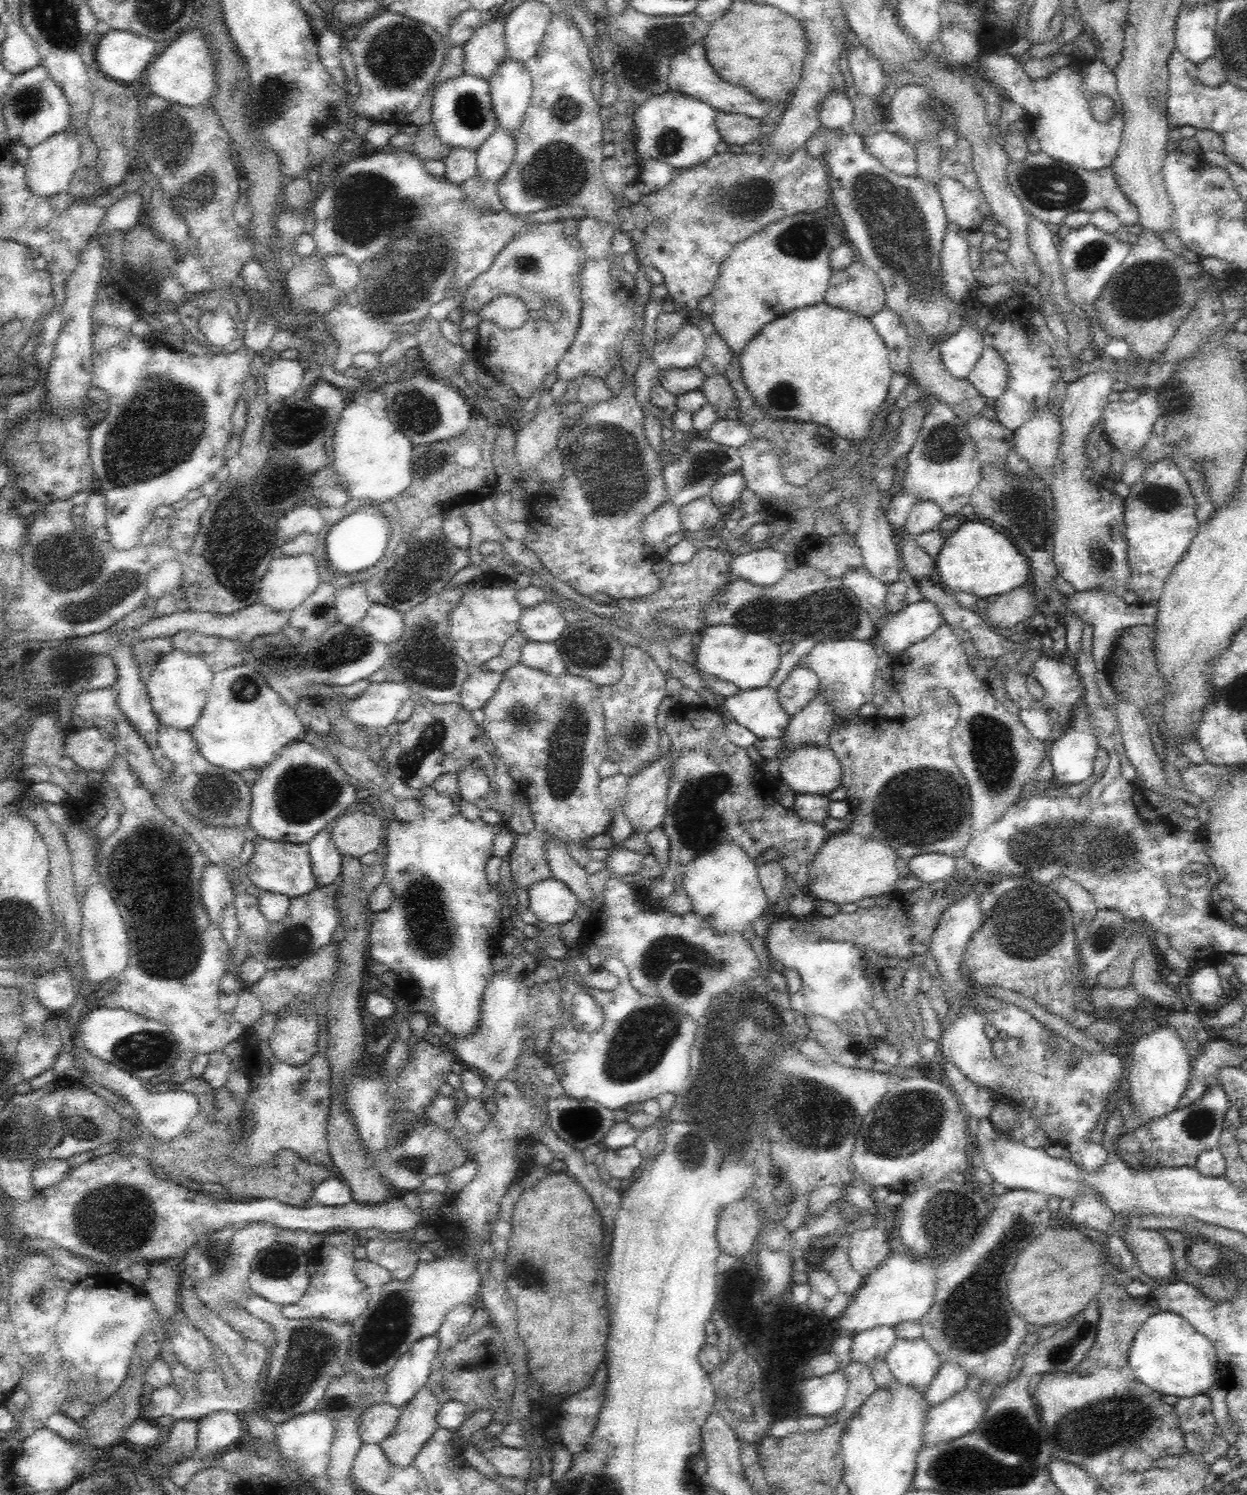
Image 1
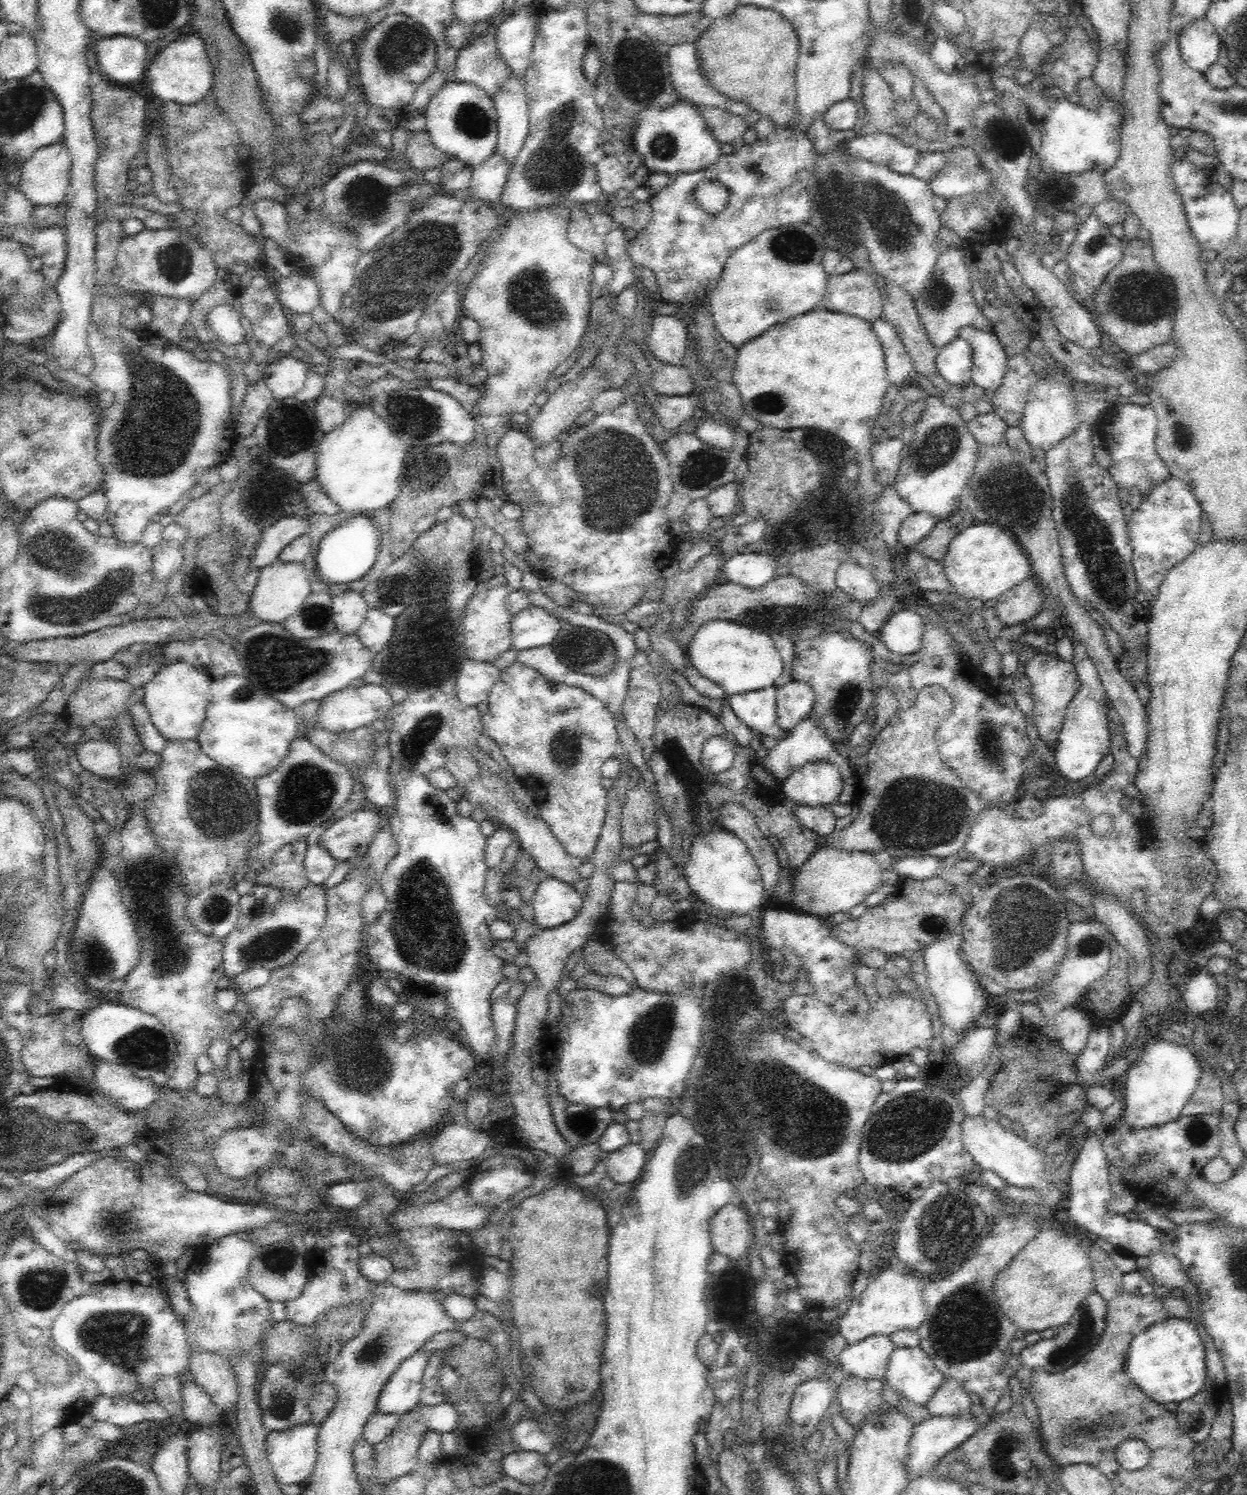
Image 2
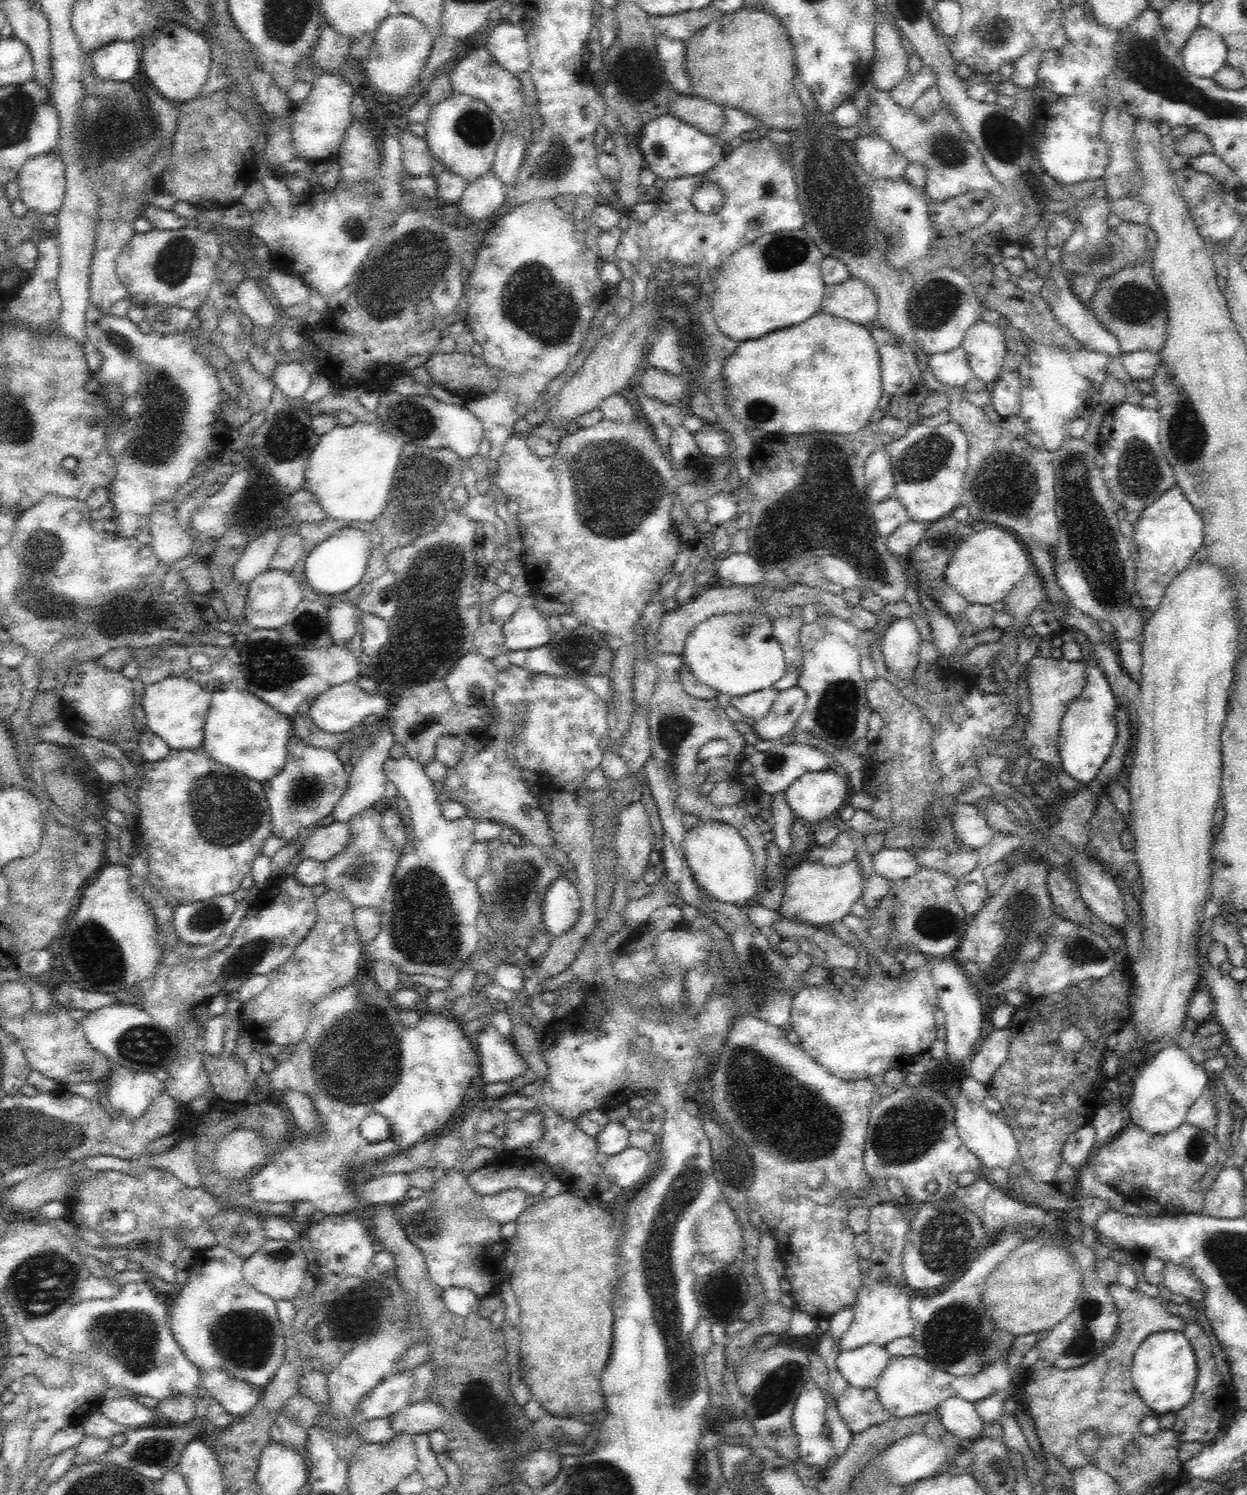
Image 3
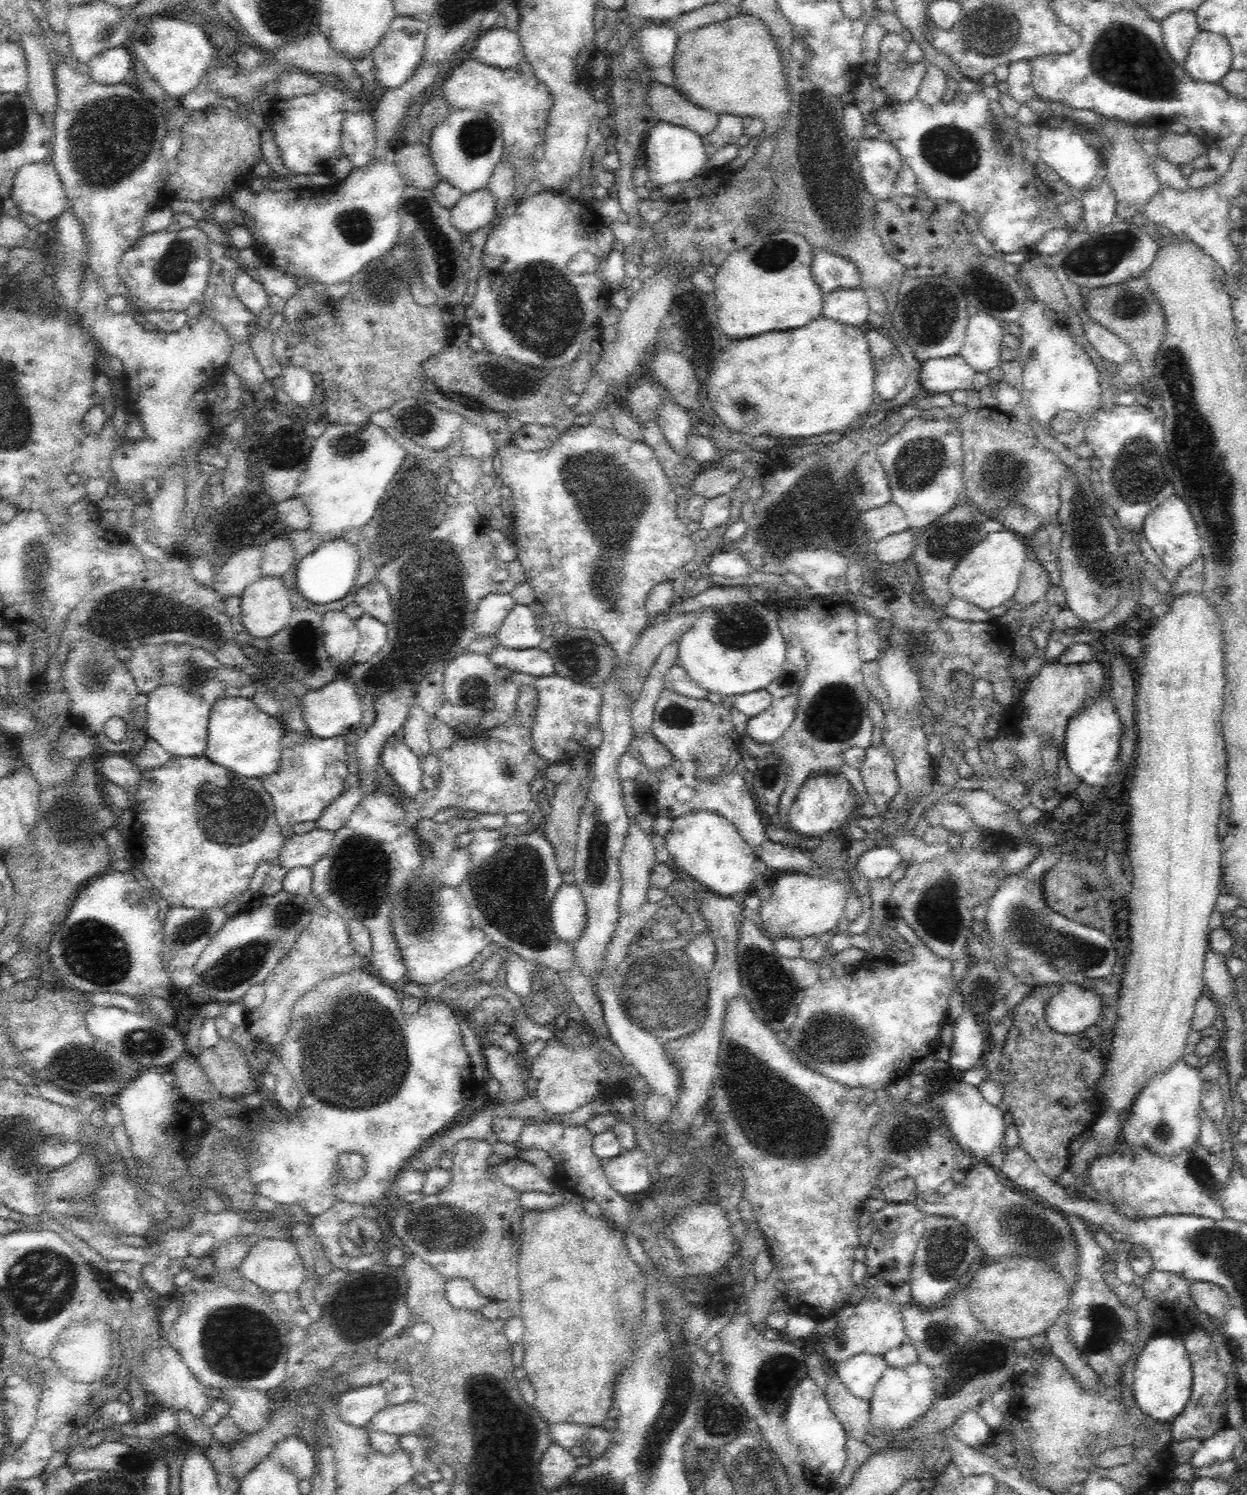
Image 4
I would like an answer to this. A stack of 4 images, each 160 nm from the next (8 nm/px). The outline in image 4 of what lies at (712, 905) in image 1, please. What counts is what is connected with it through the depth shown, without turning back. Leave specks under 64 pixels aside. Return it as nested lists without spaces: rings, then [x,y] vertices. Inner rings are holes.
[[[690,810],[673,819],[665,834],[665,844],[671,863],[706,890],[720,897],[747,893],[754,884],[755,856],[738,829],[721,814],[709,810]]]

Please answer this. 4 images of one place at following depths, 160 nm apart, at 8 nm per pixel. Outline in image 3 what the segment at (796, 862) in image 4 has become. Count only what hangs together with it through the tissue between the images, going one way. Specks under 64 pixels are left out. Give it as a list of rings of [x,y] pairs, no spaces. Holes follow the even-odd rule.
[[[842,829],[833,841],[825,845],[814,846],[808,852],[810,861],[823,864],[823,866],[842,866],[846,862],[857,859],[859,848],[863,847],[868,831],[861,833],[851,829]]]

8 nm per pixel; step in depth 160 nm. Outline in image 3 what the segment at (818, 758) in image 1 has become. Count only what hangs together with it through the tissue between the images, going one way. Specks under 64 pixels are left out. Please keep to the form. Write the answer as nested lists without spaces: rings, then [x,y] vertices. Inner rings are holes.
[[[831,768],[804,773],[785,790],[785,797],[798,820],[817,824],[824,818],[836,818],[847,793],[844,778]]]

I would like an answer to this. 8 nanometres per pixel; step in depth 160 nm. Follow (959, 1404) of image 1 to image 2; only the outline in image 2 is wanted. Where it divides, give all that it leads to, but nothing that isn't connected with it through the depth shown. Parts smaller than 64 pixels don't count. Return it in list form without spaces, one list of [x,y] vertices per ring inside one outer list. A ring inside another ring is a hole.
[[[932,1416],[930,1420],[914,1426],[908,1442],[906,1469],[914,1478],[930,1473],[933,1466],[952,1449],[956,1449],[965,1440],[968,1440],[980,1428],[974,1416]]]

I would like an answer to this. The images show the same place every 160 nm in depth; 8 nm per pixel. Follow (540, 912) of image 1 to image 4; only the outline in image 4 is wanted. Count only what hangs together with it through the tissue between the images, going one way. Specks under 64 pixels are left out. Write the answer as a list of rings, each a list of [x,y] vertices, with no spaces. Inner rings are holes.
[[[562,884],[551,903],[549,915],[555,936],[564,942],[576,942],[586,928],[587,907],[578,886]]]

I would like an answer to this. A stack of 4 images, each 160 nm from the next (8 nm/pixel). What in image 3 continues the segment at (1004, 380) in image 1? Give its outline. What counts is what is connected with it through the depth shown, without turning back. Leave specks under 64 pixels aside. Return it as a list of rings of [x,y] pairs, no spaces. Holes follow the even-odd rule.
[[[981,318],[975,320],[974,324],[967,330],[961,347],[966,351],[974,379],[978,379],[985,384],[989,382],[995,383],[998,379],[998,375],[1003,369],[1004,356],[1007,354],[1005,336],[1004,331],[998,327],[998,324],[988,323]]]

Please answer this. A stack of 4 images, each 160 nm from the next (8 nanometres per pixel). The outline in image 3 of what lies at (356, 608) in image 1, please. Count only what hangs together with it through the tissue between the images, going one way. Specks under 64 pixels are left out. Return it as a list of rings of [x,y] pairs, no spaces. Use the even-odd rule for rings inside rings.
[[[336,602],[328,612],[328,635],[336,646],[344,646],[356,634],[360,612],[350,602]]]

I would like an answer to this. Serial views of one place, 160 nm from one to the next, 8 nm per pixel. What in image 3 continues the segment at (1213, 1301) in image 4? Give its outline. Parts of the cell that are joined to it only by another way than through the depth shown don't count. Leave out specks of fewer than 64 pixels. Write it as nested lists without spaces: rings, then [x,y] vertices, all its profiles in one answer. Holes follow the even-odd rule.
[[[1167,1264],[1163,1269],[1161,1286],[1168,1288],[1171,1294],[1182,1294],[1187,1300],[1205,1299],[1205,1286],[1187,1266]]]

